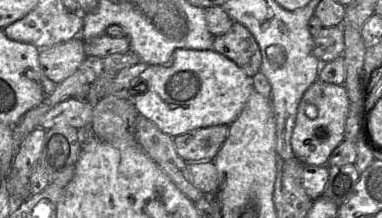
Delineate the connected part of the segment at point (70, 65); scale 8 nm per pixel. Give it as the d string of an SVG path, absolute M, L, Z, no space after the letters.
M76 37L40 49L38 61L43 74L55 84L59 84L74 74L86 58L84 40Z

